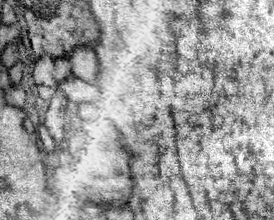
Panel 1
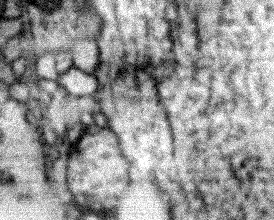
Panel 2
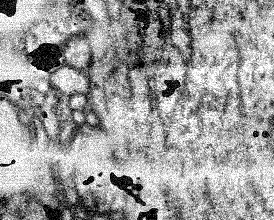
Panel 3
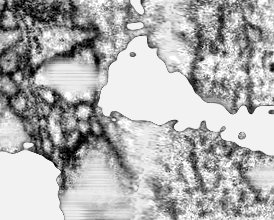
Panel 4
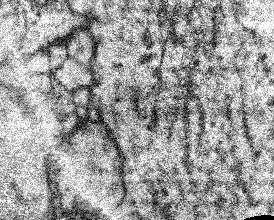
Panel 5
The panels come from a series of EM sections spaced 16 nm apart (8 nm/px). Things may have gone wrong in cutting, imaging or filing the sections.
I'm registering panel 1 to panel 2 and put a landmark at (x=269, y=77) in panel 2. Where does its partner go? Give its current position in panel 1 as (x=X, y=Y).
(x=272, y=71)

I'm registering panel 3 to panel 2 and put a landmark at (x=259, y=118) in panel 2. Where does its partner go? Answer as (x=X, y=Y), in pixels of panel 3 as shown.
(x=251, y=117)

